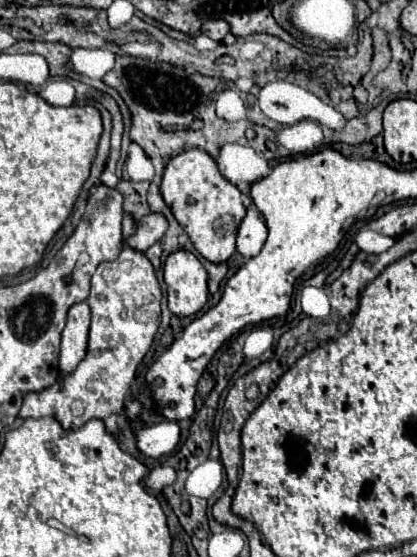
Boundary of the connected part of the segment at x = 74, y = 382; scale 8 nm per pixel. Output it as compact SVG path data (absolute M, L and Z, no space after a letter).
M123 247L115 261L101 263L91 279L87 303L93 317L87 357L61 383L41 393L27 393L19 411L23 419L57 417L63 427L79 429L89 419L107 419L123 411L123 399L133 383L137 365L151 347L161 323L161 287L147 255Z

